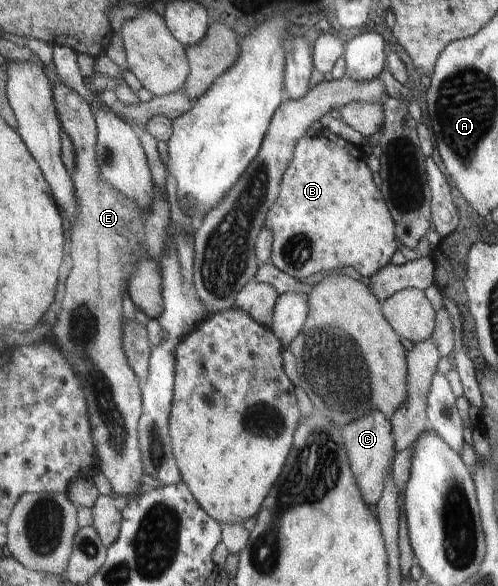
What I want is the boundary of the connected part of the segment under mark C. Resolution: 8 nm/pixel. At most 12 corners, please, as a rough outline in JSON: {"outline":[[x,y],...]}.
{"outline":[[380,409],[344,425],[365,501],[383,497],[397,455]]}

